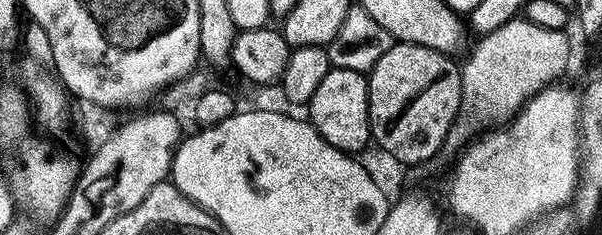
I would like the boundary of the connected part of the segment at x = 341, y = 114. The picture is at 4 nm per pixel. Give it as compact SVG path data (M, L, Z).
M333 68L321 80L317 92L305 103L306 117L311 126L321 132L333 148L342 150L344 154L358 155L372 145L371 121L369 120L369 88L367 74L361 71L350 71L349 68Z

